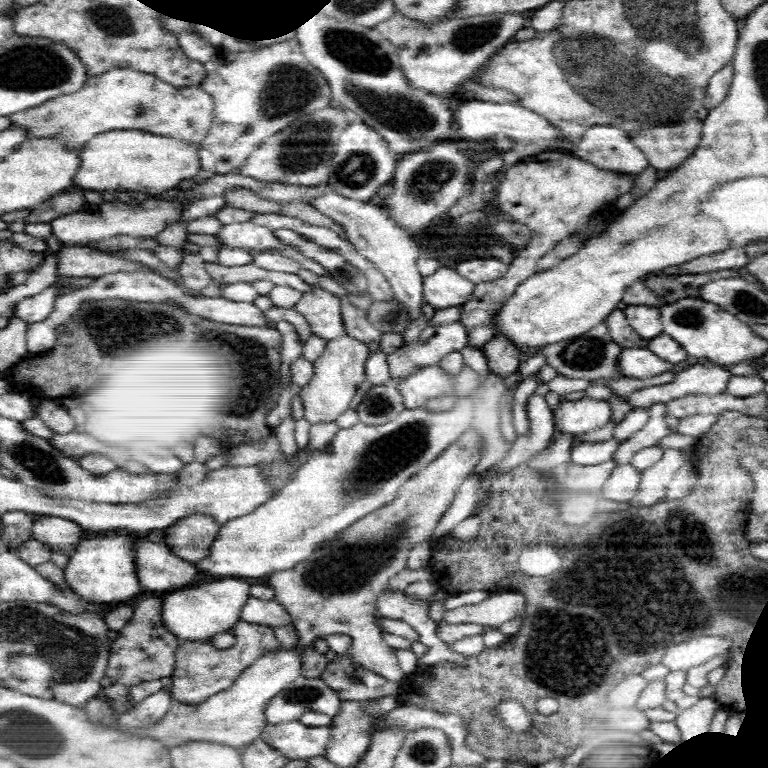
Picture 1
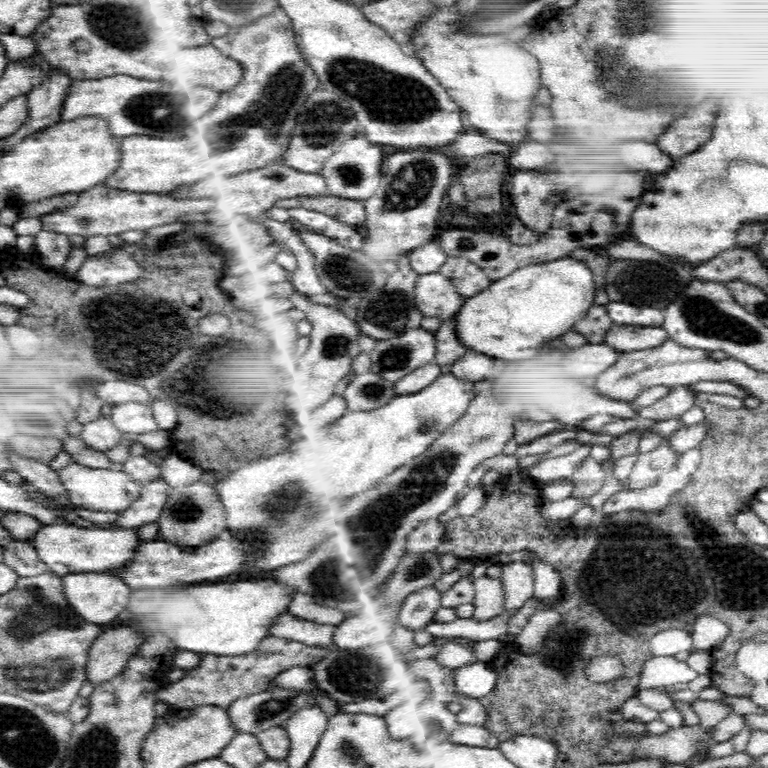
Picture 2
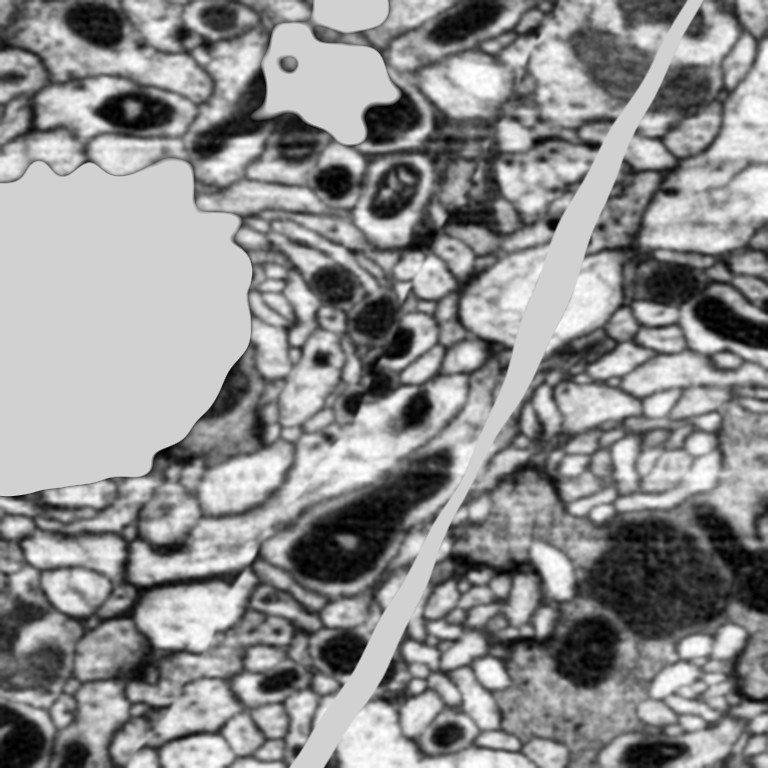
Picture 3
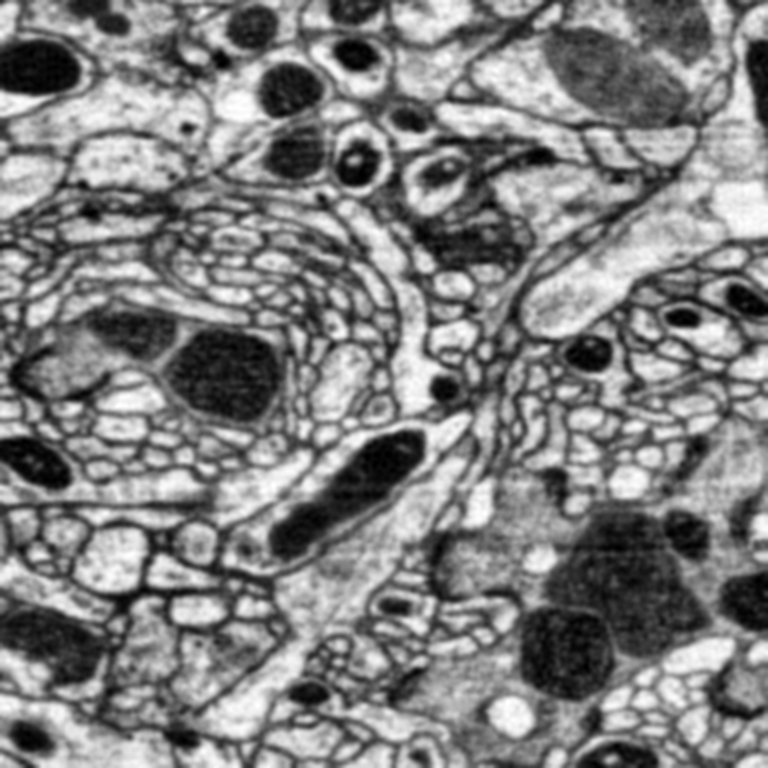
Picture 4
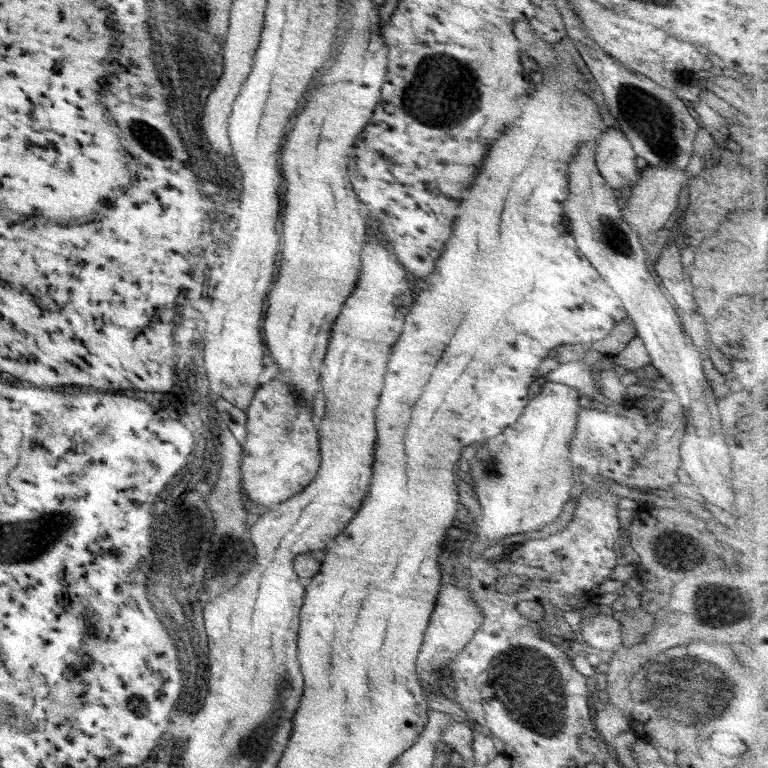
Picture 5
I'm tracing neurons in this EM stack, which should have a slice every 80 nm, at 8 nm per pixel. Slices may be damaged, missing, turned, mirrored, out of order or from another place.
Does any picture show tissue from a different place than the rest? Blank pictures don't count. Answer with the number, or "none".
5

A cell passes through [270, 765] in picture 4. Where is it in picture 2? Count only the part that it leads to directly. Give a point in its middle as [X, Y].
[244, 753]

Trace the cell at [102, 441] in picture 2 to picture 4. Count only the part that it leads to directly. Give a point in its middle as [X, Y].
[115, 428]

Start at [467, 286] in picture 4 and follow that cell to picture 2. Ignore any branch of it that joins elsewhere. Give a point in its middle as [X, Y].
[436, 297]

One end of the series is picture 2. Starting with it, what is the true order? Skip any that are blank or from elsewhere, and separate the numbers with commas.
2, 3, 1, 4

